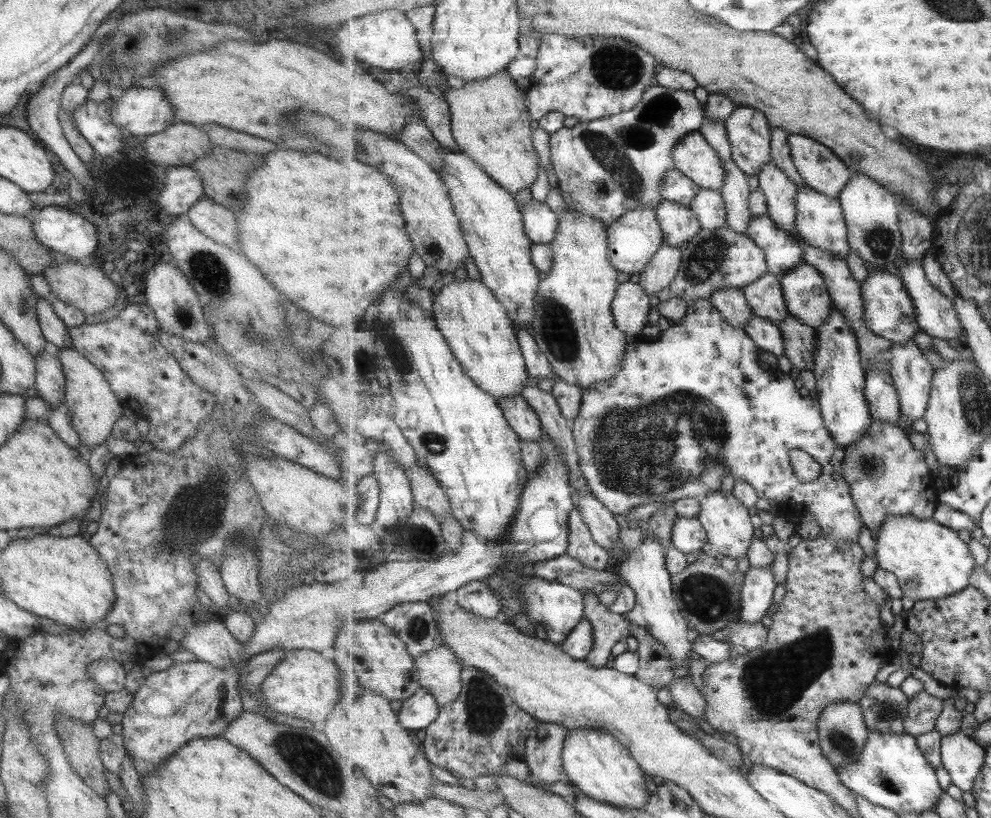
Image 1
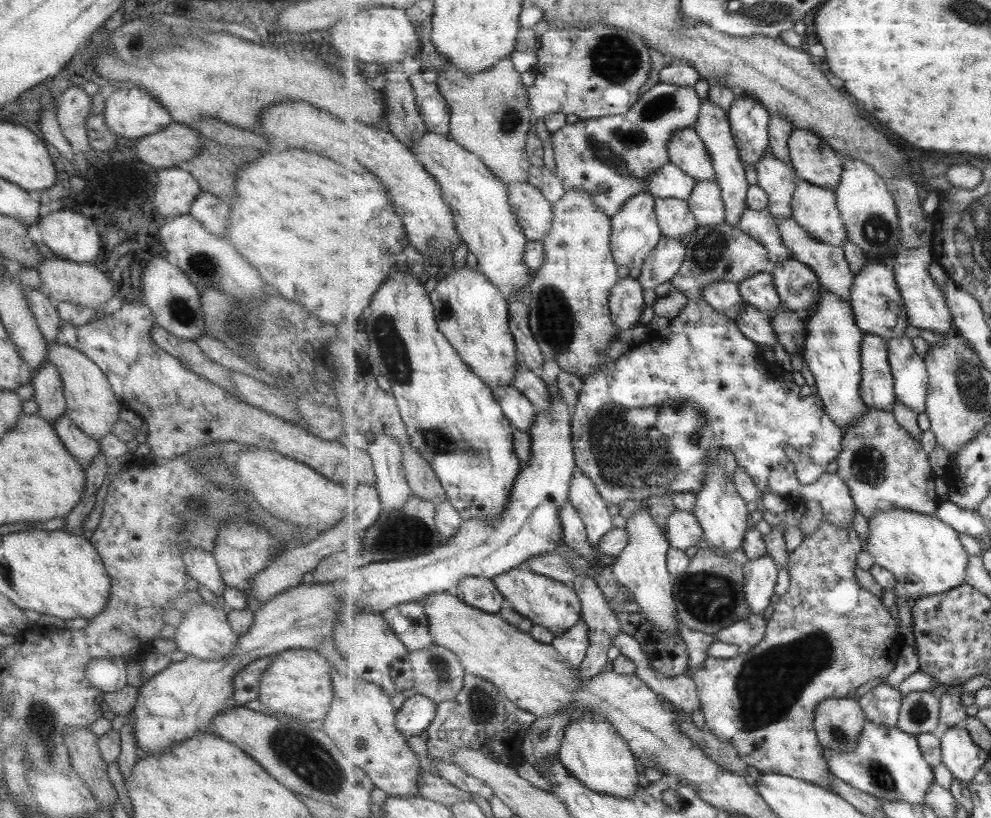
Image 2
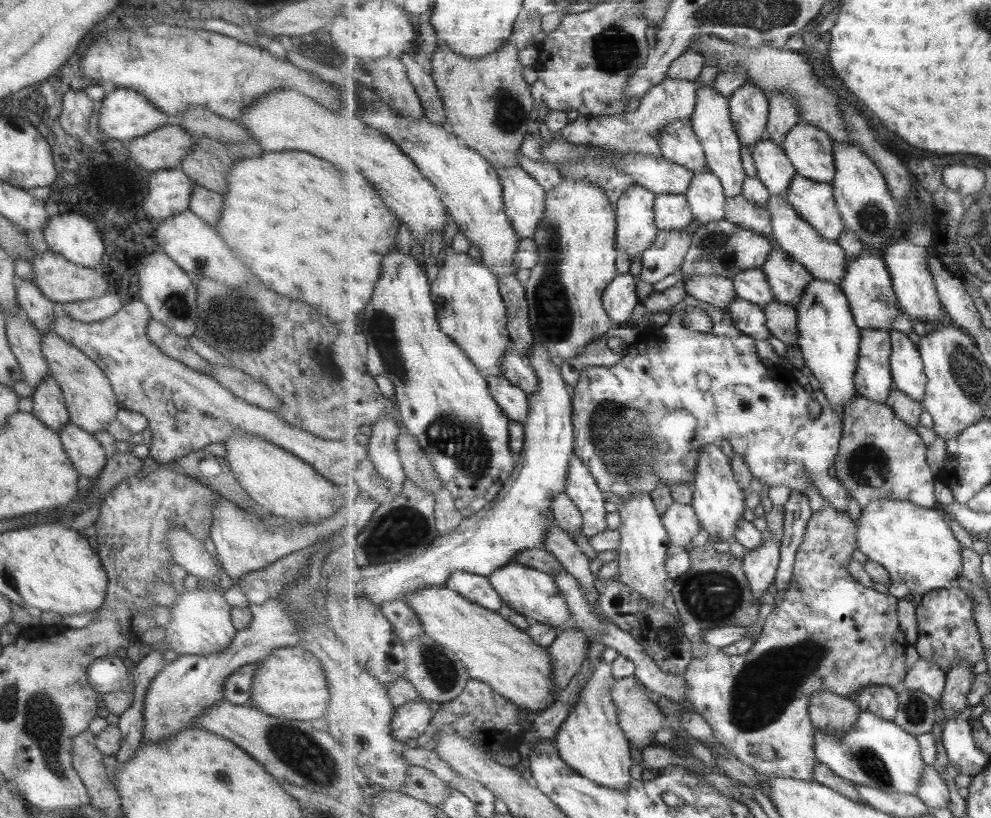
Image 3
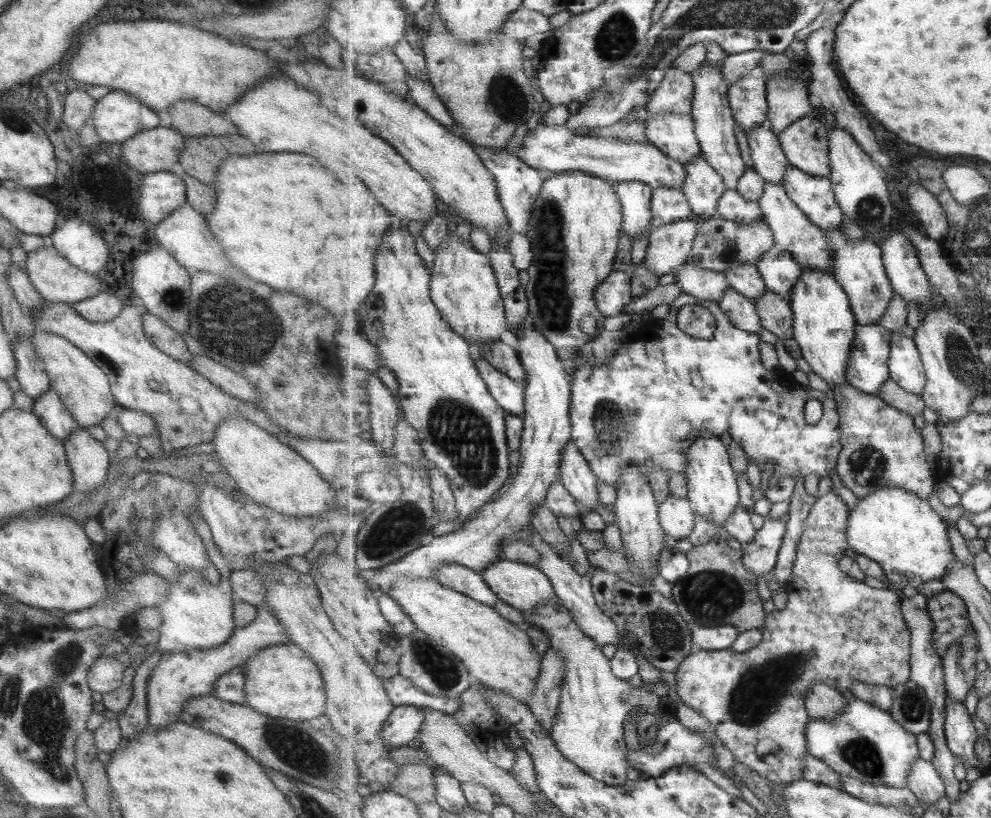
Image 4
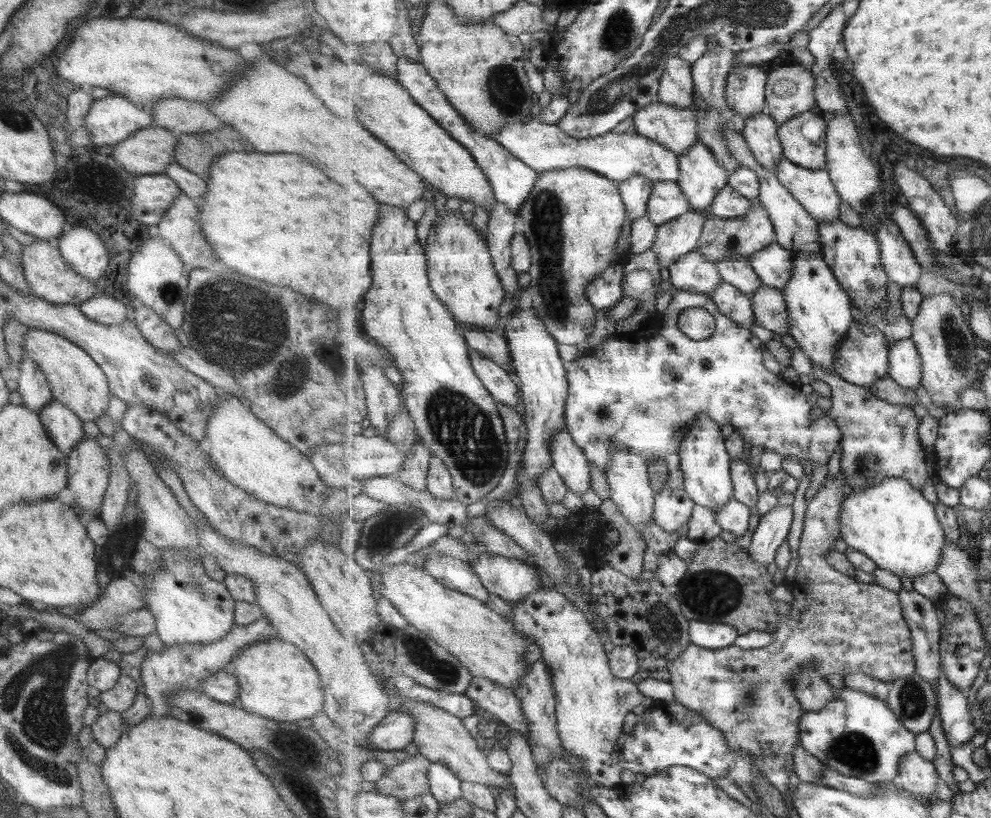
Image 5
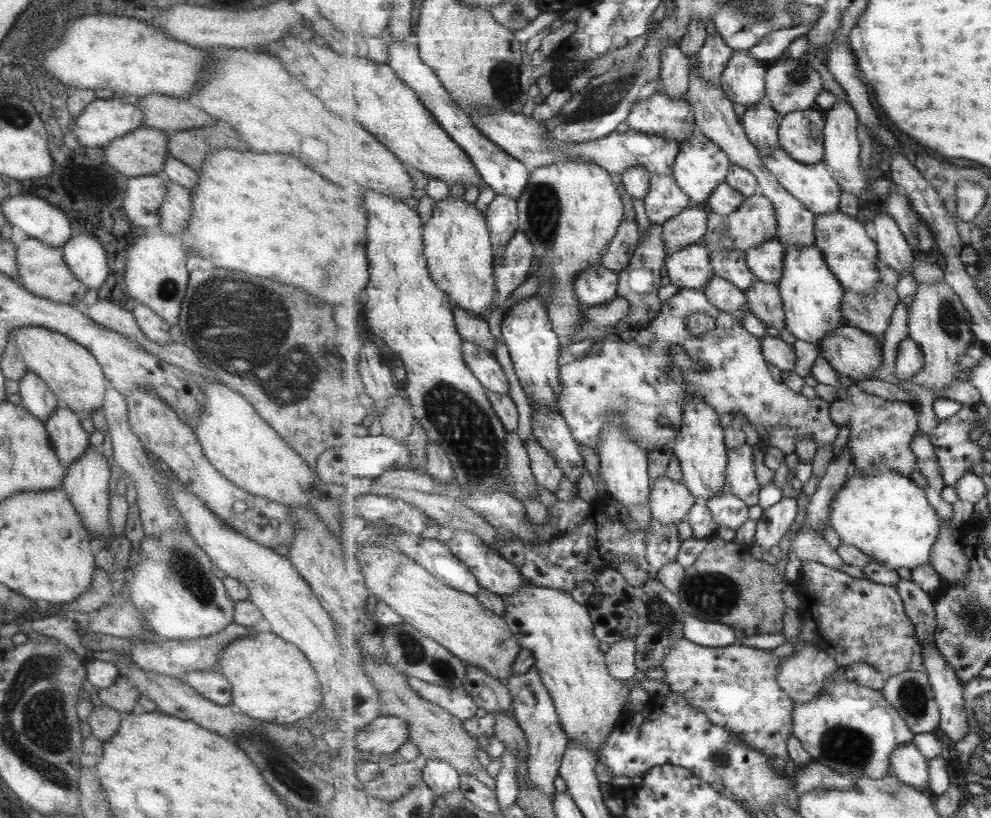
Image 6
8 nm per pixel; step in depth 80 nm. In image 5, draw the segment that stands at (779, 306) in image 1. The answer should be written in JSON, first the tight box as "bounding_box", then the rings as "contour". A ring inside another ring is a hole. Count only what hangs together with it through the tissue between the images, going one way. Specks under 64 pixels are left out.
{"bounding_box":[717,256,763,296],"contour":[[[732,256],[724,258],[717,264],[724,282],[741,289],[743,294],[752,296],[763,284],[761,277],[756,273],[756,268],[747,256]]]}

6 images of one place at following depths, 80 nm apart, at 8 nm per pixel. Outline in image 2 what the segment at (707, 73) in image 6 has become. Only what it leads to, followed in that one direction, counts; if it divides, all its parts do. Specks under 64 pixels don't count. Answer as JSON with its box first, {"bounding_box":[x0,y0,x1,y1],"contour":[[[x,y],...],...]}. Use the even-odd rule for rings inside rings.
{"bounding_box":[695,98,751,226],"contour":[[[710,98],[705,100],[702,106],[699,120],[695,126],[697,134],[703,139],[703,142],[711,153],[715,170],[717,171],[719,186],[722,190],[722,197],[726,204],[726,222],[739,226],[745,210],[748,209],[747,199],[751,184],[747,182],[747,172],[745,172],[745,163],[741,160],[739,147],[735,142],[728,112],[725,112],[720,106],[715,106]]]}

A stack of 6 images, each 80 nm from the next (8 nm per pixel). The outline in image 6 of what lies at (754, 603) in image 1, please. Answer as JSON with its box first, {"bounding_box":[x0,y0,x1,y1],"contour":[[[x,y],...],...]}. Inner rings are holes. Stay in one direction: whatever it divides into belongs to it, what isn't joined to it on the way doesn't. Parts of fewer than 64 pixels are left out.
{"bounding_box":[754,497,799,552],"contour":[[[783,497],[781,502],[771,508],[763,510],[761,518],[757,521],[754,541],[761,550],[769,552],[783,541],[783,536],[789,532],[789,528],[795,524],[795,518],[799,516],[797,497]]]}

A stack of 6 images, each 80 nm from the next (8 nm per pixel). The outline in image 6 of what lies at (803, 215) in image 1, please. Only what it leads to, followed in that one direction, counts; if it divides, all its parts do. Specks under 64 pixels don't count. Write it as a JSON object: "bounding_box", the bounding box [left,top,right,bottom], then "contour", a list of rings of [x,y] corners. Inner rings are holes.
{"bounding_box":[759,146,841,214],"contour":[[[780,146],[776,150],[764,148],[759,150],[760,157],[770,171],[778,178],[778,181],[793,195],[795,198],[804,202],[805,207],[817,214],[833,214],[839,210],[839,198],[841,198],[841,185],[833,178],[832,171],[825,162],[819,164],[805,164],[793,158],[788,151],[783,150]]]}

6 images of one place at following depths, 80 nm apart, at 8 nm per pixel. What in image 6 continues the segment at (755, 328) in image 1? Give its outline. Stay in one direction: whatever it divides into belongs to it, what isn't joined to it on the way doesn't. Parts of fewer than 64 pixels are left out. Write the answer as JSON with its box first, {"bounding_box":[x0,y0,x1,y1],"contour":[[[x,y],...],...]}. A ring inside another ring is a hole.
{"bounding_box":[704,275,748,318],"contour":[[[717,275],[714,276],[714,279],[704,290],[707,298],[709,298],[719,310],[743,318],[743,314],[748,308],[746,291],[741,290],[732,282],[729,282],[729,279]]]}

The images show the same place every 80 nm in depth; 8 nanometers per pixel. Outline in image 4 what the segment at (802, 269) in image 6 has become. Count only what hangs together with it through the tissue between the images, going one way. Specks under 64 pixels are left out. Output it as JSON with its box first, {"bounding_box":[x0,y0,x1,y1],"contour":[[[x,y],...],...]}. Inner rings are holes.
{"bounding_box":[790,266,857,390],"contour":[[[804,266],[804,271],[790,299],[794,312],[795,340],[803,358],[824,379],[829,390],[848,384],[848,366],[857,336],[857,319],[849,295],[835,275]]]}

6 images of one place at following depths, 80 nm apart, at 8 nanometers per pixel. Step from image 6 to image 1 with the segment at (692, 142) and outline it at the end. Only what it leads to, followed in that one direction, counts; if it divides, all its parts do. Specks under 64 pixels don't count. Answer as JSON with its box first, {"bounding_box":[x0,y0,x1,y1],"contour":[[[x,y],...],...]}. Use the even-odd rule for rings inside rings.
{"bounding_box":[691,189,728,230],"contour":[[[700,189],[691,208],[700,219],[703,229],[719,230],[728,226],[728,208],[721,191]]]}

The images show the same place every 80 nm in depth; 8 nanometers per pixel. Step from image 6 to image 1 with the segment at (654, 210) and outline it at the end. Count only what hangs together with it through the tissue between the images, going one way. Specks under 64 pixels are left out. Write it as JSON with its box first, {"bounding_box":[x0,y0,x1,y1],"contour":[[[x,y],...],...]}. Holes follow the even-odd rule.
{"bounding_box":[656,199,703,247],"contour":[[[664,199],[656,212],[664,232],[664,242],[669,246],[684,247],[703,229],[693,209],[678,202]]]}

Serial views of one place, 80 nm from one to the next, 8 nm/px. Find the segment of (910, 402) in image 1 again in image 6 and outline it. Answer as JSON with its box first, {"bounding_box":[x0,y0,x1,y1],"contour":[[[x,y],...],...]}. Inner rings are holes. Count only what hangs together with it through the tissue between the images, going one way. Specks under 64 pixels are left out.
{"bounding_box":[895,336,925,382],"contour":[[[907,336],[899,342],[895,362],[895,376],[903,382],[910,382],[912,378],[925,366],[924,351],[915,340]]]}

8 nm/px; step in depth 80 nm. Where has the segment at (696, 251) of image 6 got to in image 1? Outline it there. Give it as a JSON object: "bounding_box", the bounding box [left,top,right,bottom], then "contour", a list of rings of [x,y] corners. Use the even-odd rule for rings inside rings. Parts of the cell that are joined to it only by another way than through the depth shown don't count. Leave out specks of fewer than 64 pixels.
{"bounding_box":[710,288,755,328],"contour":[[[726,288],[712,294],[710,301],[733,326],[745,328],[755,315],[743,289]]]}

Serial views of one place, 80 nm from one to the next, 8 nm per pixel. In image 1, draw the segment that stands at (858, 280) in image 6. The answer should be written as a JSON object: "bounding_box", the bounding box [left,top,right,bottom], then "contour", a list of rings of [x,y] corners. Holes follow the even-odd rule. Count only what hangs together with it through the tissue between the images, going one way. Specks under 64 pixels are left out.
{"bounding_box":[861,269,923,342],"contour":[[[870,269],[869,277],[861,283],[864,292],[865,322],[878,335],[892,342],[909,342],[923,331],[913,297],[902,278],[892,269]]]}

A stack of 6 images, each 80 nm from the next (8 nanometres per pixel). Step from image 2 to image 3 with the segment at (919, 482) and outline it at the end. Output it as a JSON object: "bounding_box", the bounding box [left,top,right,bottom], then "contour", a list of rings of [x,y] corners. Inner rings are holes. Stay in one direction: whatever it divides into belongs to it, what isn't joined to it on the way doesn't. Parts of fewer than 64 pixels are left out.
{"bounding_box":[834,394,939,509],"contour":[[[857,394],[857,399],[853,400],[853,403],[849,403],[849,405],[845,407],[842,418],[844,422],[844,434],[840,443],[840,453],[838,454],[839,456],[836,461],[834,475],[839,479],[839,482],[841,482],[843,486],[848,488],[849,494],[859,502],[861,509],[867,508],[870,505],[870,502],[873,502],[874,500],[883,500],[884,498],[888,498],[889,500],[910,500],[921,508],[934,509],[936,504],[939,504],[937,498],[935,498],[935,481],[938,478],[938,475],[933,474],[931,466],[927,464],[927,446],[925,446],[923,438],[917,434],[917,430],[913,429],[913,427],[909,427],[907,423],[899,419],[897,414],[895,414],[893,409],[887,404],[873,402],[873,400],[861,397],[859,394]]]}

